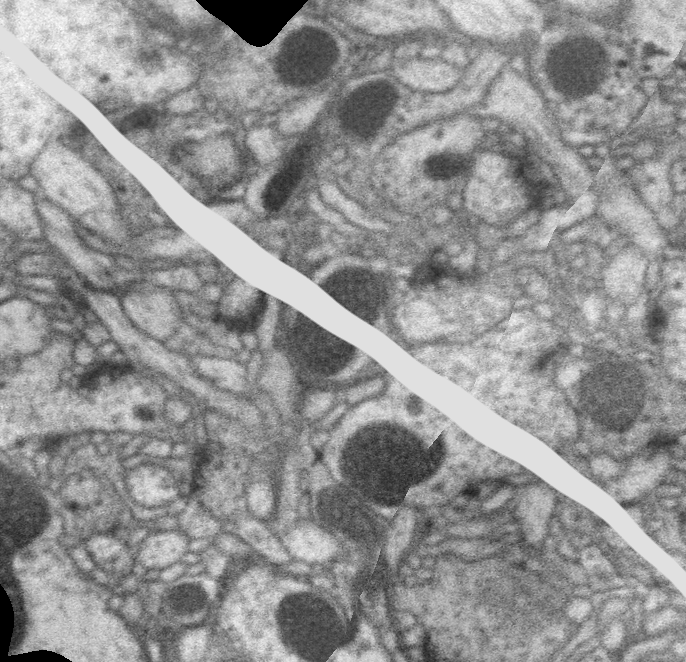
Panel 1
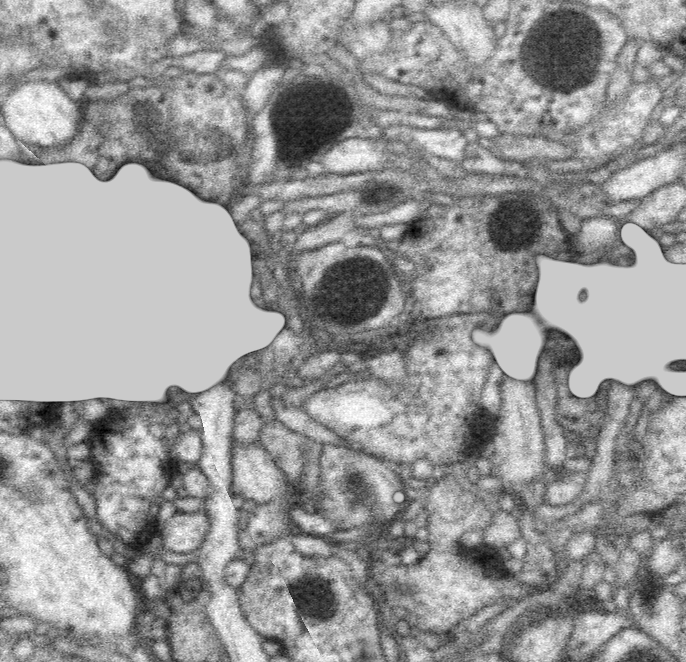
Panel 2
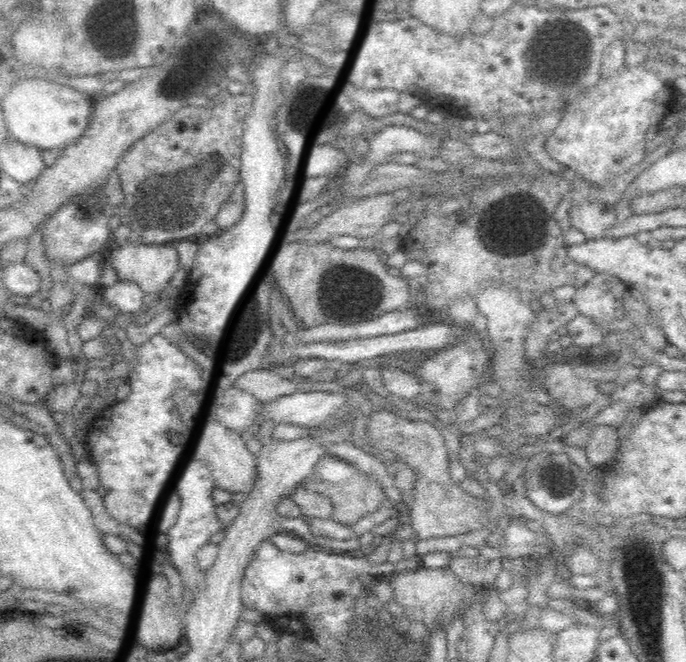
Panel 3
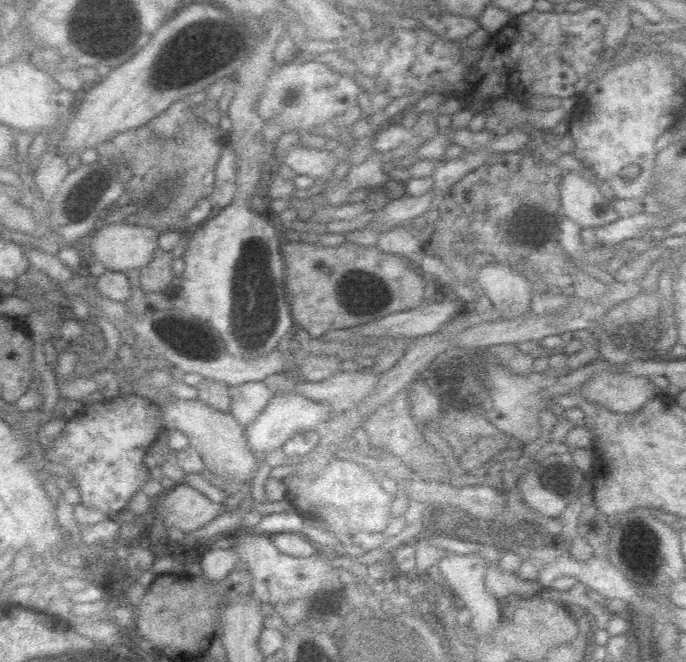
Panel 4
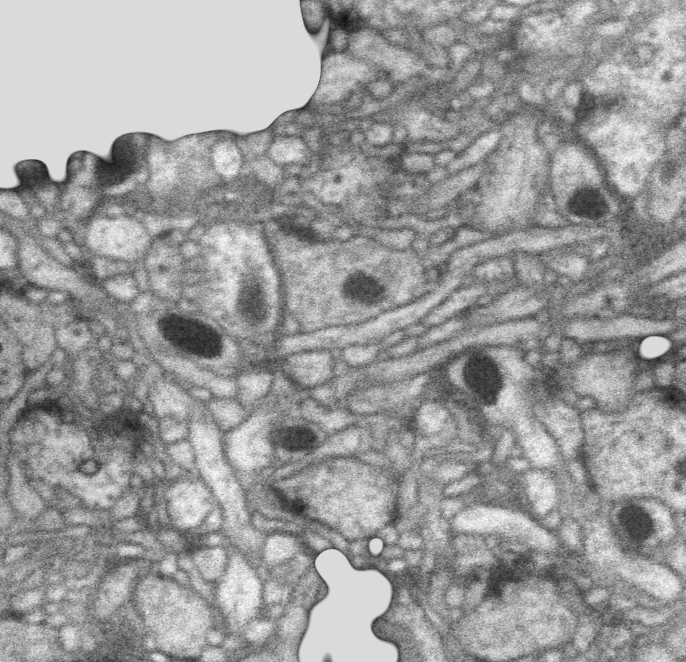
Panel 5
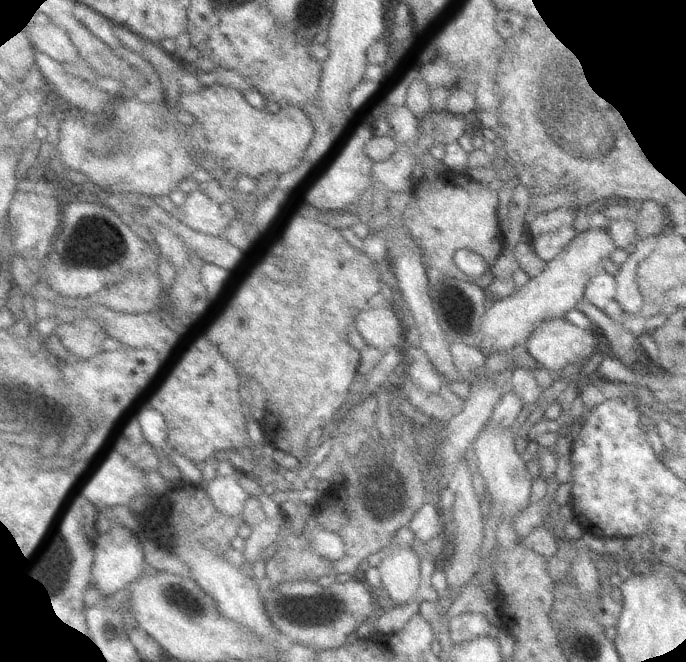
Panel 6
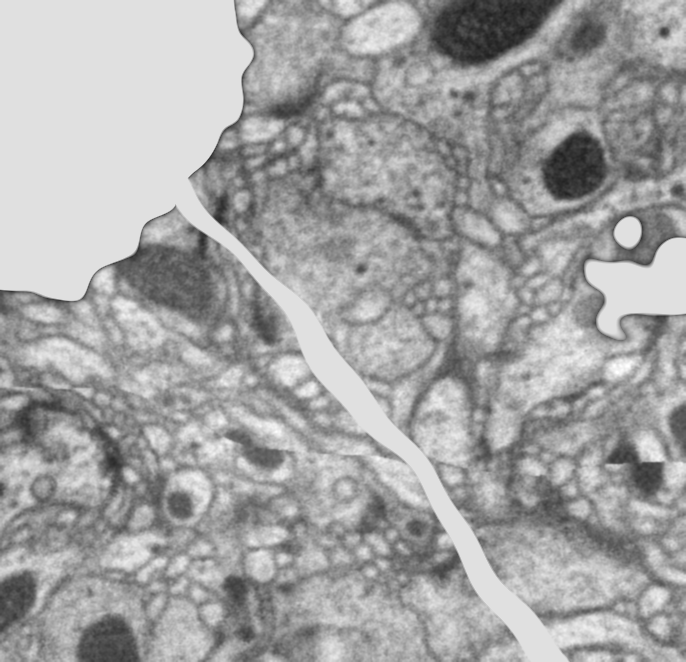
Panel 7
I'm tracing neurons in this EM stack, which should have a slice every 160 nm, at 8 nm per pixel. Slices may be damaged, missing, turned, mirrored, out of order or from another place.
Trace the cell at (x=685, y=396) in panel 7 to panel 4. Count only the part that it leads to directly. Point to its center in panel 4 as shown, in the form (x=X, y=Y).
(x=664, y=459)

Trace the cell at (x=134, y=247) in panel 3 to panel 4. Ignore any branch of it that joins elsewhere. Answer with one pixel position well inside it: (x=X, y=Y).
(x=119, y=247)

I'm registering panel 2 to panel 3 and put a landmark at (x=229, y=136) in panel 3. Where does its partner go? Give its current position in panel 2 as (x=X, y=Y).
(x=212, y=123)

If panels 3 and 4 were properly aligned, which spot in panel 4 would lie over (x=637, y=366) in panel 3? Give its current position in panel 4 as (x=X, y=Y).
(x=644, y=368)

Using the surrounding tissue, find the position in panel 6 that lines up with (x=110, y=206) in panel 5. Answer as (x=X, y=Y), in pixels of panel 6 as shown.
(x=380, y=584)

